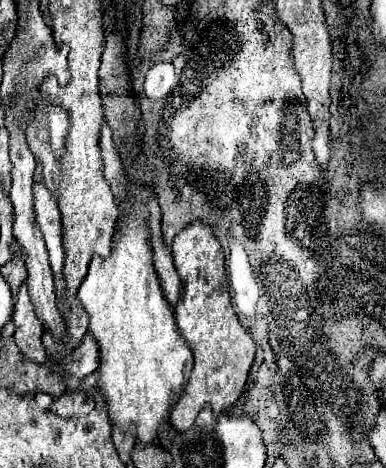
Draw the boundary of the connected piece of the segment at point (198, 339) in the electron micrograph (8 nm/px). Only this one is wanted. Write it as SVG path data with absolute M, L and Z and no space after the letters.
M199 220L189 224L175 236L171 250L183 284L183 296L177 306L177 328L181 336L191 342L191 350L195 354L195 366L185 392L169 414L171 426L183 432L191 428L205 404L209 404L213 412L219 414L237 402L237 398L243 394L257 348L251 334L239 324L239 318L233 312L225 256L211 226Z

